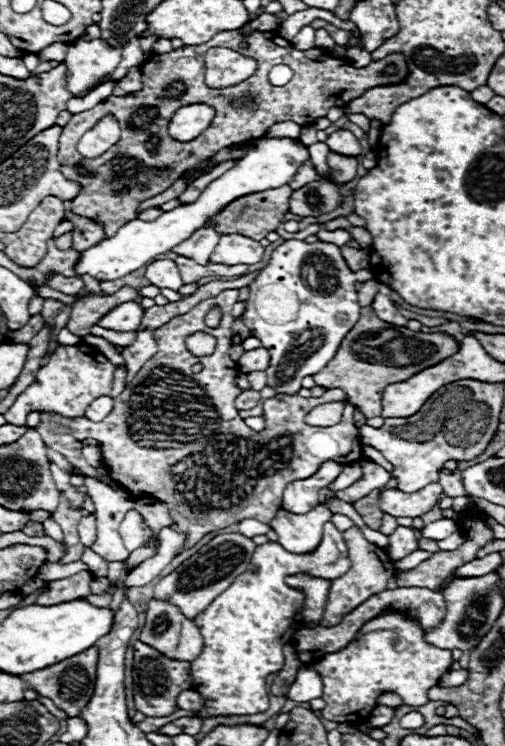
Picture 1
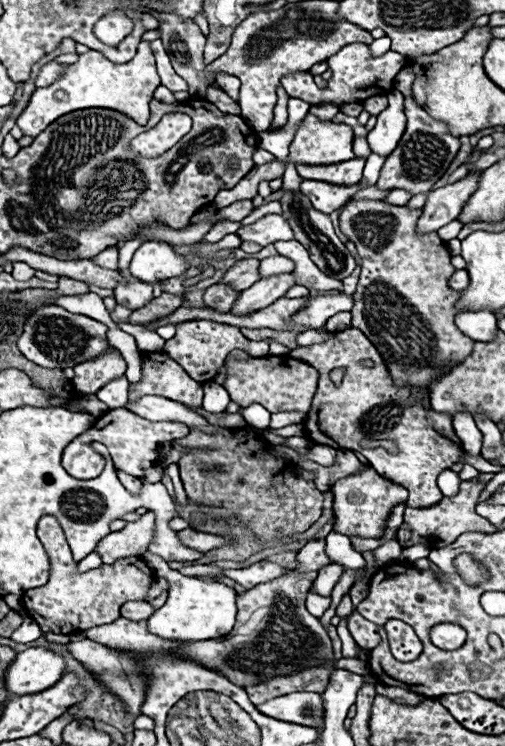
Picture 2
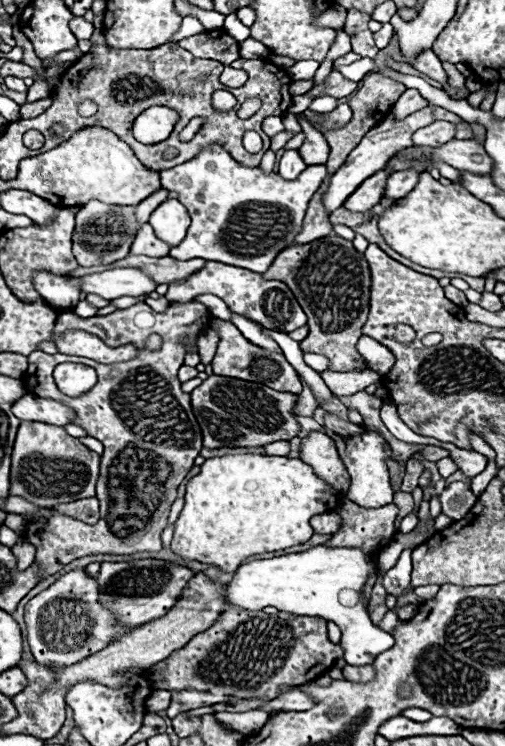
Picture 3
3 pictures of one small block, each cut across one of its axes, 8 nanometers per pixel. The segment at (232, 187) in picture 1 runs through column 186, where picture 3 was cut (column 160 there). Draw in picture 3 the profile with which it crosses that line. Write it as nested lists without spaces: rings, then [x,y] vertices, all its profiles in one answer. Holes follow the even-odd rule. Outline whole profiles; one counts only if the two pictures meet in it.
[[[168,198],[152,212],[150,224],[160,240],[168,242],[170,246],[176,246],[186,236],[186,230],[190,226],[190,216],[176,198]]]

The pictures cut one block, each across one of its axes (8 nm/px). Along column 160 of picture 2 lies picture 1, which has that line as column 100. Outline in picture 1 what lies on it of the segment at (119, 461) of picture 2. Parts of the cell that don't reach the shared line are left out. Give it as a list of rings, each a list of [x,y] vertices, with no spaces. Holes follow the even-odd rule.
[[[222,290],[218,296],[202,300],[190,312],[176,316],[164,326],[156,328],[154,340],[158,344],[158,352],[140,368],[140,372],[136,374],[136,380],[132,380],[132,384],[114,400],[112,412],[102,422],[90,422],[84,416],[72,420],[72,434],[78,440],[94,438],[100,442],[104,466],[114,480],[126,482],[126,486],[130,488],[130,494],[134,496],[140,496],[146,492],[168,504],[172,518],[176,520],[174,530],[188,534],[188,540],[182,550],[192,548],[208,532],[220,530],[244,518],[256,518],[264,524],[272,522],[272,518],[282,508],[282,492],[290,482],[310,478],[312,474],[318,472],[318,468],[326,460],[352,464],[354,460],[362,458],[358,428],[352,420],[354,406],[346,404],[344,418],[338,426],[312,428],[304,422],[304,416],[314,406],[336,402],[340,398],[344,402],[346,394],[340,388],[328,388],[322,398],[302,398],[300,394],[292,394],[292,396],[276,394],[274,398],[264,400],[266,428],[262,432],[254,432],[244,424],[244,420],[238,416],[238,410],[234,408],[234,398],[242,392],[234,382],[234,378],[238,376],[238,366],[228,356],[228,350],[232,346],[232,322],[234,322],[232,306],[236,300],[238,300],[238,290]],[[212,306],[220,306],[224,312],[222,324],[216,330],[204,324],[204,316]],[[194,332],[206,332],[218,340],[214,354],[194,356],[186,348],[186,336]]]

